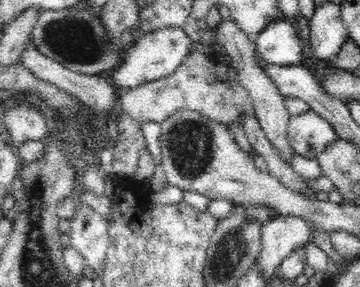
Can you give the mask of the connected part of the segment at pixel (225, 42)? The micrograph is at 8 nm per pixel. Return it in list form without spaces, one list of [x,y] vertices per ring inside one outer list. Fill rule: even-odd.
[[[222,20],[218,27],[211,30],[213,31],[213,39],[224,46],[232,58],[238,80],[248,90],[248,96],[254,104],[255,116],[258,118],[260,126],[262,126],[262,132],[268,137],[268,141],[279,152],[279,155],[286,160],[286,164],[291,165],[291,160],[297,156],[287,138],[287,125],[291,115],[286,109],[284,96],[271,82],[269,76],[265,75],[257,62],[255,56],[257,45],[254,42],[254,37],[246,35],[233,20]]]

